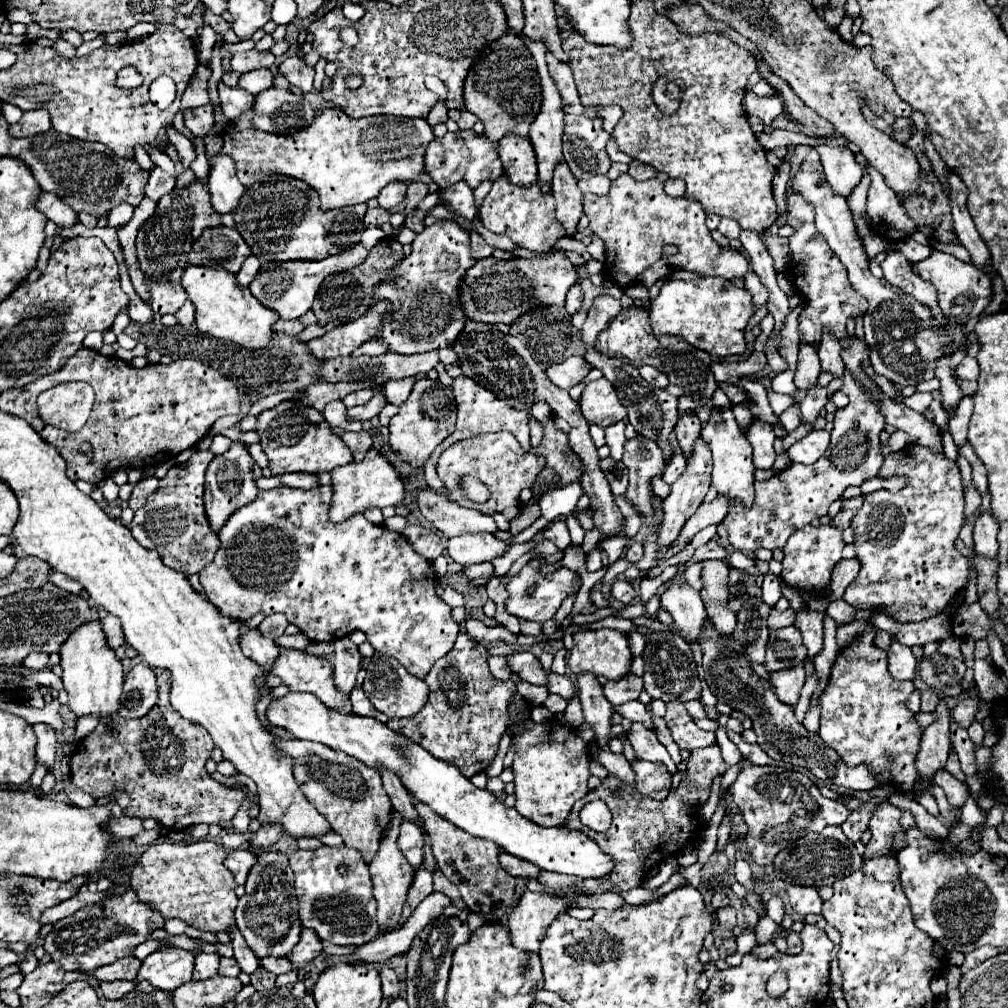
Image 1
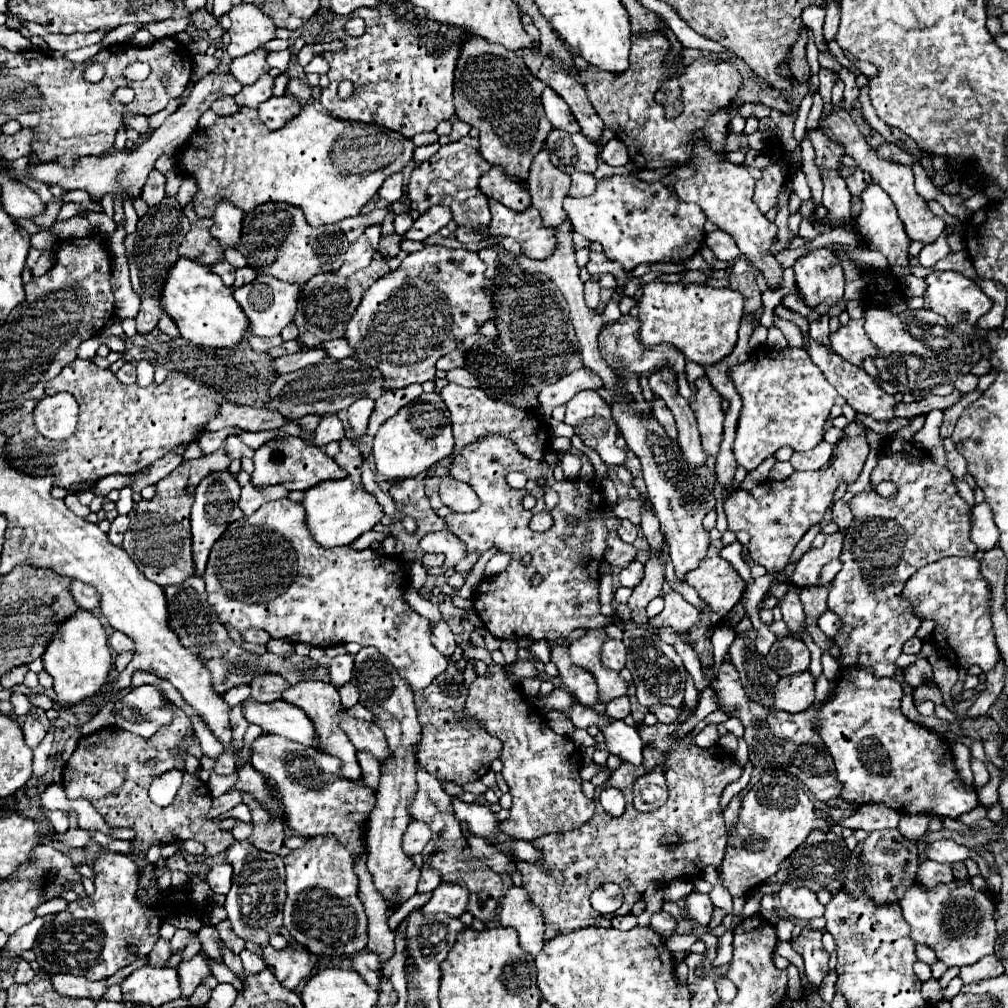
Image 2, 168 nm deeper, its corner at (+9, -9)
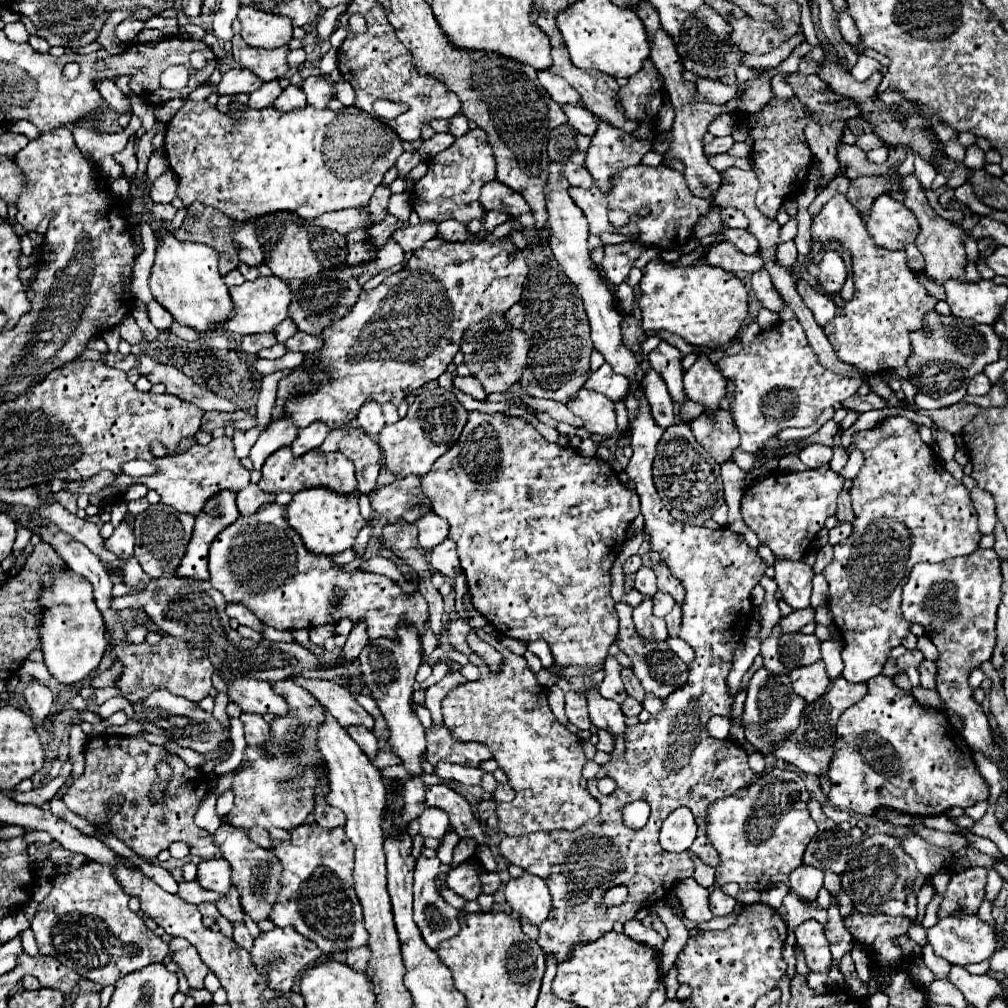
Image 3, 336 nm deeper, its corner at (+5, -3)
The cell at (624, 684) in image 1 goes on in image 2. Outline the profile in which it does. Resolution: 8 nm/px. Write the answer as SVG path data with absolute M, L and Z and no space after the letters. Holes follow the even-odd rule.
M622 696L622 698L616 698L614 702L608 702L606 704L606 714L610 718L624 720L630 714L630 700L628 700L628 696Z

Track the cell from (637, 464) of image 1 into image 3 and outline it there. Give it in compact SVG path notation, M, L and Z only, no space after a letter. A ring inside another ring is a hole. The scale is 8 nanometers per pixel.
M582 388L570 400L568 408L572 410L572 414L584 420L584 428L590 434L598 434L602 438L616 436L616 412L614 402L610 398Z

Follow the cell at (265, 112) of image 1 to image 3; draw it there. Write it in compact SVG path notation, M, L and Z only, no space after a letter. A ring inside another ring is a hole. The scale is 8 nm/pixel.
M292 84L288 88L284 88L282 94L274 102L274 108L280 110L280 112L288 112L288 110L302 108L302 106L306 106L306 96L304 96L302 88L292 86Z

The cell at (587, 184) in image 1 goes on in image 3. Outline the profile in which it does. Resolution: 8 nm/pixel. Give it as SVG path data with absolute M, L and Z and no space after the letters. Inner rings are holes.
M564 164L562 172L564 172L564 176L568 178L570 186L578 186L578 188L586 188L586 190L594 186L594 180L592 180L592 176L590 176L590 172L588 172L586 166Z

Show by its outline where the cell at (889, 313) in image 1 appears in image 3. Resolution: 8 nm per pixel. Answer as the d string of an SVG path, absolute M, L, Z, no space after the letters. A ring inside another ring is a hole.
M938 312L926 314L926 328L910 332L912 352L906 368L910 372L910 382L918 392L940 400L944 406L960 402L966 394L968 380L982 372L986 364L1000 358L1000 338L988 324L974 324L974 320L962 320L956 316L944 316Z

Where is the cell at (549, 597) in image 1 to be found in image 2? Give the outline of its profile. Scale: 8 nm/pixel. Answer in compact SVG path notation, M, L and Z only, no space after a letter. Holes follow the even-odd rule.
M488 434L468 446L464 446L450 464L450 476L454 480L464 480L480 498L480 508L470 514L458 514L448 510L448 506L440 500L438 486L440 478L430 476L424 478L426 496L432 502L434 512L446 522L448 530L454 532L464 544L466 552L482 554L490 548L498 552L506 552L512 556L506 570L484 576L480 584L474 588L472 602L476 614L482 618L486 630L500 640L514 638L532 638L532 640L546 640L550 642L550 658L560 672L560 678L568 686L568 692L584 706L594 706L598 702L598 690L594 676L576 666L568 654L568 638L578 628L606 628L608 620L600 614L598 602L598 584L600 574L598 568L604 560L606 550L606 536L616 532L620 526L620 518L612 510L608 510L606 498L602 496L604 490L588 478L574 478L558 482L552 476L552 468L544 460L532 460L524 456L516 444L500 434ZM510 472L526 474L528 482L526 488L514 490L506 484L506 476ZM536 476L546 476L546 486L554 488L560 494L558 506L552 510L554 526L546 532L532 532L528 528L530 518L544 508L544 488L536 484ZM530 492L538 504L534 510L522 508L522 496ZM566 516L574 516L576 522L568 524ZM524 554L532 556L532 562L524 566L520 560ZM540 574L542 582L532 586L532 576ZM558 640L562 642L558 644Z

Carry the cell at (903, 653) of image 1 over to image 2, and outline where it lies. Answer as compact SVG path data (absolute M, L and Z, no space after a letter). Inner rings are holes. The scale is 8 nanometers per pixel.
M906 444L900 452L882 454L876 468L870 474L870 484L876 486L884 480L894 482L896 496L880 498L874 490L864 490L856 494L848 506L854 514L854 520L846 532L846 542L840 554L842 570L832 580L828 592L828 610L840 618L838 634L834 642L840 648L840 668L870 668L876 678L894 676L896 658L902 654L902 646L916 634L920 618L914 618L910 604L902 600L902 588L908 578L922 566L932 564L944 556L974 556L976 544L970 540L970 508L958 496L954 486L954 476L946 466L936 466L924 452L914 444Z

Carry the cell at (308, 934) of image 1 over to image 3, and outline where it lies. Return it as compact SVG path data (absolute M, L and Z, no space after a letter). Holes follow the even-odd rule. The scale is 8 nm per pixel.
M286 926L286 928L272 928L270 932L262 932L256 940L254 940L254 948L250 952L254 966L258 968L258 972L268 976L268 986L278 990L278 992L288 992L294 984L294 978L304 972L306 968L314 966L318 962L318 958L322 956L320 948L314 946L310 940L306 940L302 934L298 934L294 928Z

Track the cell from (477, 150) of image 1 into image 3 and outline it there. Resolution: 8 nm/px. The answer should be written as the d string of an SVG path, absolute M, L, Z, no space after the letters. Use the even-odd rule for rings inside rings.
M480 128L468 130L466 136L456 138L456 142L450 148L430 158L426 176L414 184L412 206L418 212L420 220L442 222L446 218L454 218L462 224L468 224L474 218L480 220L486 216L486 210L482 210L482 204L478 200L480 188L482 184L494 178L496 178L494 158L486 132L482 132Z

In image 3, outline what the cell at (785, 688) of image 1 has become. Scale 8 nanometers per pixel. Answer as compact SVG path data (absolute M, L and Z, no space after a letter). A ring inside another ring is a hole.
M818 660L810 666L802 666L802 668L794 668L790 674L790 682L792 682L792 688L798 696L802 696L806 702L814 702L816 698L820 698L828 686L830 686L830 680L826 676L826 670L824 670L824 662Z

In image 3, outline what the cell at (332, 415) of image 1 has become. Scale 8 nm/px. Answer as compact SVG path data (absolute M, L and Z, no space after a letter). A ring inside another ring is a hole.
M282 418L278 422L270 424L266 430L262 430L260 436L258 436L258 440L256 440L256 444L250 450L250 460L254 462L254 468L260 470L262 464L264 464L264 460L272 452L276 452L282 446L292 444L294 438L298 436L298 430L300 428L290 418Z

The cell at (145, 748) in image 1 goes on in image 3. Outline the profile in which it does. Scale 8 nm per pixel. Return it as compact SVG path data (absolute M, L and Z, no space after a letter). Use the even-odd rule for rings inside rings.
M100 734L94 736L86 742L84 748L84 774L78 776L74 780L74 784L68 788L68 792L64 794L64 804L78 816L86 818L92 824L102 824L102 820L106 820L106 804L110 802L110 798L114 796L122 796L124 804L122 808L118 808L118 812L114 812L114 816L110 816L110 832L120 838L128 848L132 848L140 858L156 858L162 850L166 850L172 842L180 840L186 842L188 846L194 846L194 854L204 858L218 858L218 844L214 844L214 836L202 828L198 828L194 824L194 814L198 812L198 806L202 804L202 800L208 796L210 792L210 778L200 770L200 768L190 768L180 756L170 754L164 746L154 746L148 744L142 736L110 736L110 734ZM160 762L166 762L172 768L172 776L166 788L166 796L162 800L152 800L150 792L154 782L158 780L156 774L156 766Z

